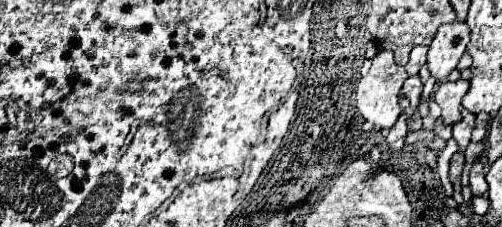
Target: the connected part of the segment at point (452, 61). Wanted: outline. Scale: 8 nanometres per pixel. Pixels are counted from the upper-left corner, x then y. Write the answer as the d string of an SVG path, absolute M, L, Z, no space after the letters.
M454 21L438 27L438 33L428 51L428 67L436 81L444 81L450 71L456 69L468 41L470 29L464 21Z

